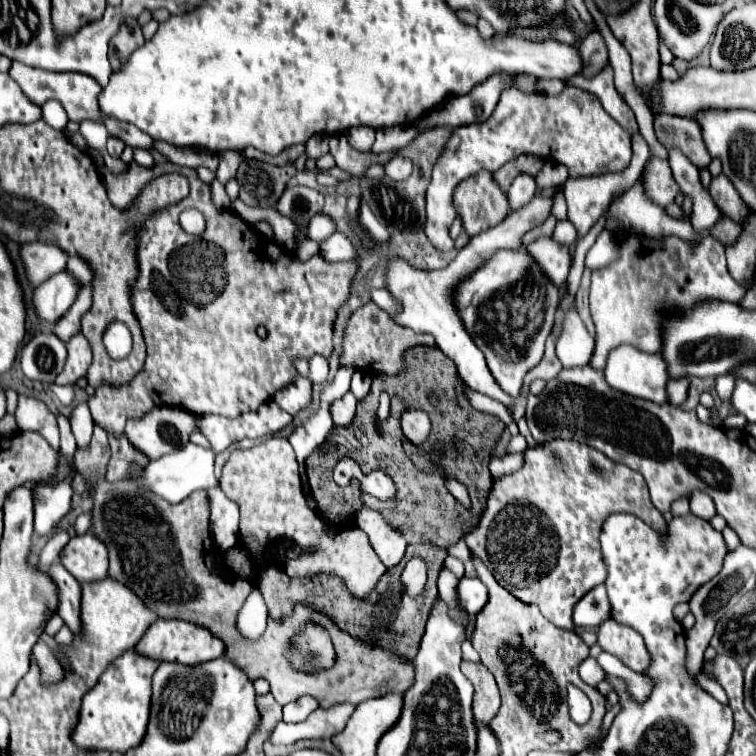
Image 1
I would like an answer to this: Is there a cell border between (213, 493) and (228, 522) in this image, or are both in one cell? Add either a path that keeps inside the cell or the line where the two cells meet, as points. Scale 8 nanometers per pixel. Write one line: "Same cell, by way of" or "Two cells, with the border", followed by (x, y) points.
Same cell, by way of (229, 514)

